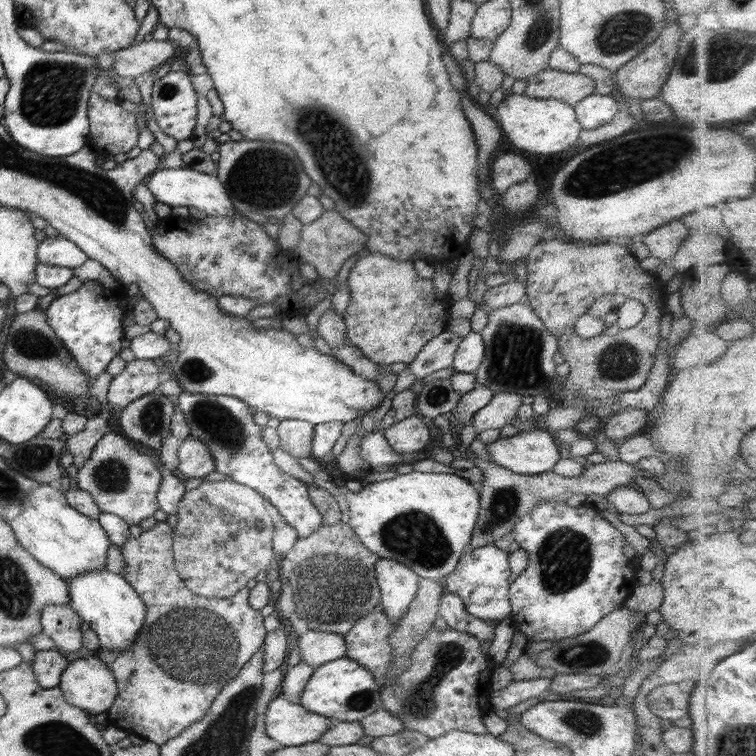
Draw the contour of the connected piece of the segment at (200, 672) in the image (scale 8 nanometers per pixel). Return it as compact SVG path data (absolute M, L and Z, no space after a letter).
M156 522L155 526L151 527L151 530L142 531L136 538L129 537L121 546L120 551L124 560L124 566L119 573L129 583L129 586L137 593L137 596L143 601L145 605L145 618L143 620L143 626L139 628L133 644L127 648L127 651L117 653L114 651L104 650L105 648L97 648L97 658L107 666L113 675L117 687L117 694L109 706L109 710L106 710L106 724L110 726L119 727L126 733L136 734L141 737L144 742L149 741L153 744L157 744L159 747L167 739L177 736L177 734L183 732L191 722L197 722L203 714L207 714L213 698L221 692L221 688L231 681L231 678L235 678L235 674L241 670L241 666L251 659L251 656L258 652L259 647L262 646L262 642L265 638L267 631L264 627L264 618L261 617L259 611L254 609L248 603L248 589L243 587L239 589L235 594L227 598L205 598L196 594L193 594L179 578L178 572L175 570L175 562L173 560L172 552L172 528L165 522Z

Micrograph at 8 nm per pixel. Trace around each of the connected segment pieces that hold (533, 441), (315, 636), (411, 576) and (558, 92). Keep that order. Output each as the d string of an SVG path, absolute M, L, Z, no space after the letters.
M542 426L520 431L510 438L500 437L486 446L493 464L515 474L533 475L551 471L560 459L554 438Z
M307 629L298 636L296 642L300 661L314 669L323 663L345 657L346 649L342 635L331 631Z
M385 558L375 560L374 571L380 592L379 608L387 618L398 622L417 592L419 577L409 567Z
M539 70L537 74L526 78L526 87L522 94L529 98L555 98L574 107L594 91L594 82L579 72L567 73L551 70Z

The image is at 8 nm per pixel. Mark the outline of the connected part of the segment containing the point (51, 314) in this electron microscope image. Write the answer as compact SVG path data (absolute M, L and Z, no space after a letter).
M85 280L75 291L54 298L45 310L47 324L90 381L105 372L111 358L121 350L124 339L121 320L126 311L119 304L127 298L124 289L118 283L116 288L108 289L99 281Z

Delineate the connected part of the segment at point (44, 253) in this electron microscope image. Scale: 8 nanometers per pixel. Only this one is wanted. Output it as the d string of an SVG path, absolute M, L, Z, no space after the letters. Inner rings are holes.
M46 237L37 245L37 263L73 269L85 262L86 256L63 237Z

